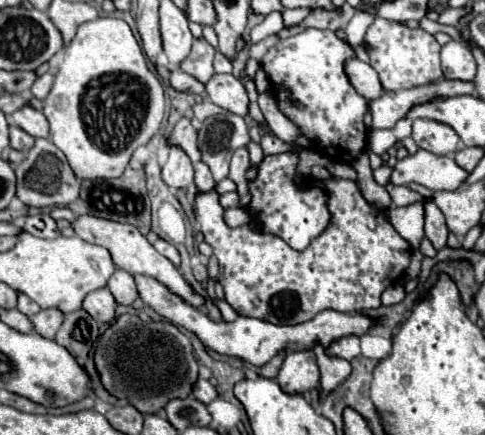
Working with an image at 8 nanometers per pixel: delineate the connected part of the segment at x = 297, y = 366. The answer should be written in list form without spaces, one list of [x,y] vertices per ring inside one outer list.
[[[288,351],[278,371],[278,385],[282,385],[286,393],[304,393],[308,389],[316,389],[318,383],[320,371],[316,365],[314,351]]]

